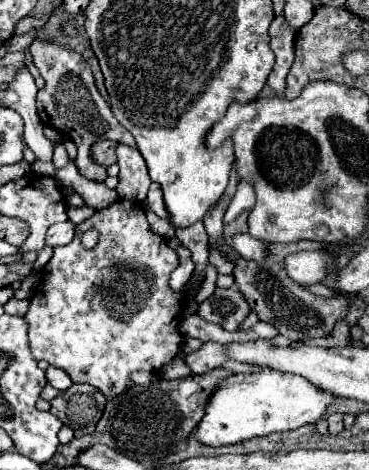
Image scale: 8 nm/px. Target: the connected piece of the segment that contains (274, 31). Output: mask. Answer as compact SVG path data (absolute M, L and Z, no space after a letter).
M275 17L271 27L269 27L269 37L271 37L271 49L275 53L275 65L273 71L269 73L267 85L275 91L275 95L283 97L285 91L285 77L293 65L295 57L295 31L289 29L287 21L283 17Z

